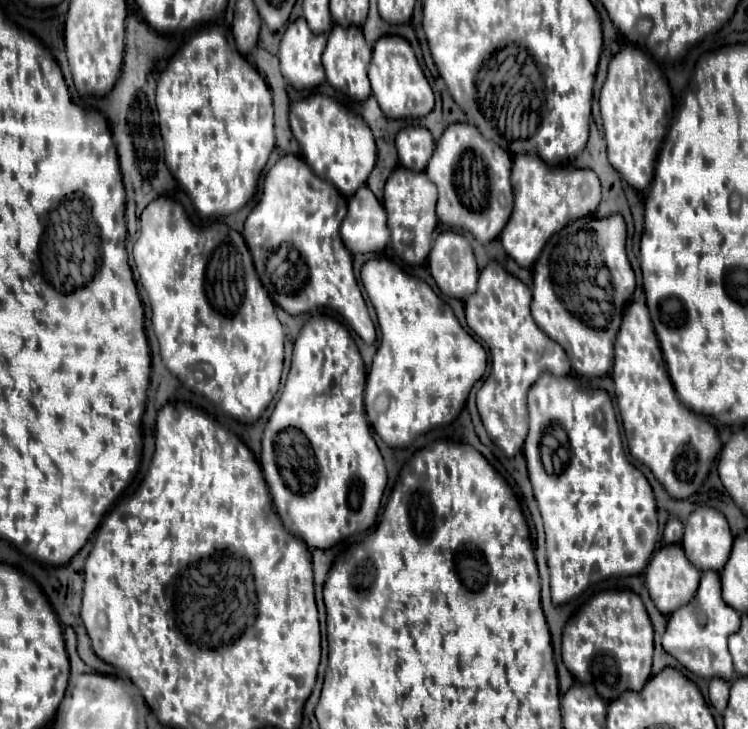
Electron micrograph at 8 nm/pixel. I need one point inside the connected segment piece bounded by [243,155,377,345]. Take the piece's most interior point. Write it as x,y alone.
298,208

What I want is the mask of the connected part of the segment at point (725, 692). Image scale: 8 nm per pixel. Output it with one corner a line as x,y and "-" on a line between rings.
711,679
709,683
709,701
717,711
725,711
729,701
729,683
723,679

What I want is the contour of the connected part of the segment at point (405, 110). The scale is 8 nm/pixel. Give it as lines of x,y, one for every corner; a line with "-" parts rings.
381,37
373,47
369,67
373,95
387,119
419,119
433,111
433,91
417,63
411,45
401,37

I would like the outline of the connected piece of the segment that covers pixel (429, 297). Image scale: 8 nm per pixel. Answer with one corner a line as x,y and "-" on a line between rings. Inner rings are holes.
387,259
367,261
361,269
361,281
367,291
369,301
375,307
377,323
381,329
381,345
375,353
371,371
367,375
367,387
365,387
367,417
375,429
375,433
389,447
405,449
415,441
415,437
429,433
431,429
435,429
439,425
451,423
461,413
471,387
483,377
483,373
487,369
487,353
469,333
465,333
465,329
459,325
457,317
453,315
451,307
447,307
447,303
443,303
425,281
421,281
413,275
407,275
403,269
395,267
391,261
387,261
-
383,393
389,395
391,405
389,405
387,413
379,415
373,409
373,403

